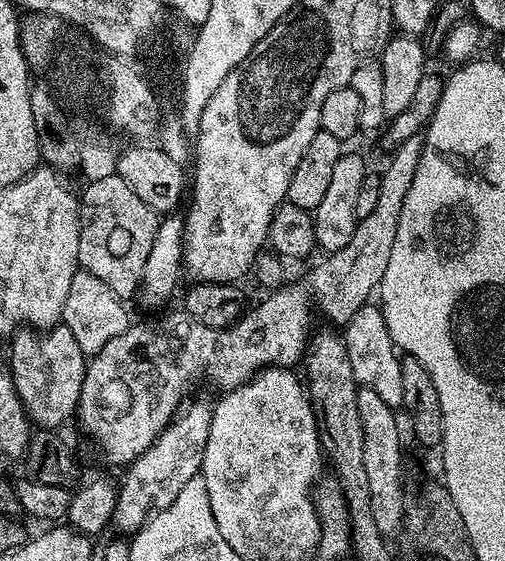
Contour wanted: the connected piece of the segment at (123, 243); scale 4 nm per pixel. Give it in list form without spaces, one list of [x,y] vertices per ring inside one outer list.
[[[103,173],[103,178],[90,182],[80,194],[80,248],[78,265],[92,276],[104,280],[112,292],[123,300],[130,300],[138,292],[138,285],[147,263],[148,252],[156,237],[159,215],[117,173]]]

